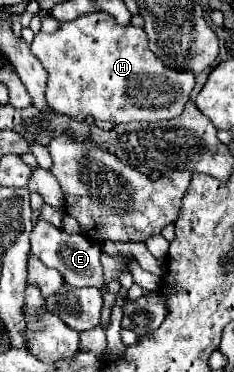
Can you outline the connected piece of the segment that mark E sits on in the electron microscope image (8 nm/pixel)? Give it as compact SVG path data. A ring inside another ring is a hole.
M37 221L31 231L31 253L39 257L47 267L57 269L65 283L71 287L105 287L103 265L101 265L101 247L93 239L85 239L85 235L69 235L63 229L53 227L51 223Z

